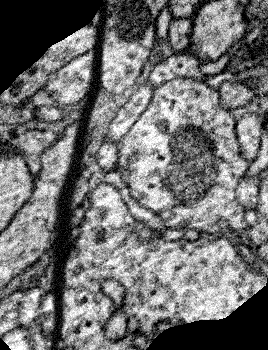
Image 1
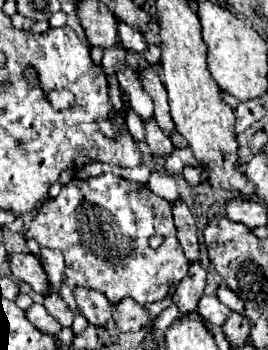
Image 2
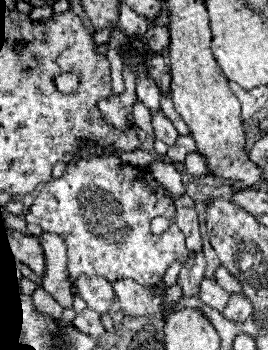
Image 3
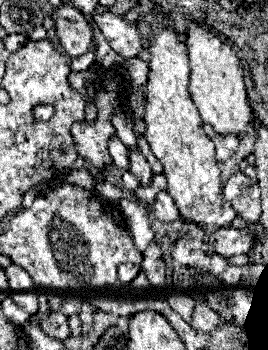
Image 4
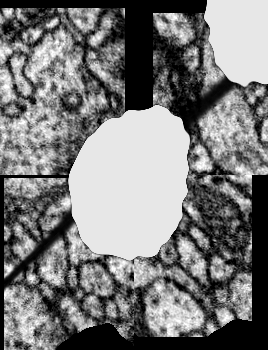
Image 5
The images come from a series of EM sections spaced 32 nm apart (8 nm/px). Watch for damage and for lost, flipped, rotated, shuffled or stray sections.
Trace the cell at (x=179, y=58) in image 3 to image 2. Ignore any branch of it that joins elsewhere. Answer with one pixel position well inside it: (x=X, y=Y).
(x=196, y=104)

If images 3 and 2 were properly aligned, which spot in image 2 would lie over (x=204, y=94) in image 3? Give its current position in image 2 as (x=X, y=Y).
(x=200, y=109)

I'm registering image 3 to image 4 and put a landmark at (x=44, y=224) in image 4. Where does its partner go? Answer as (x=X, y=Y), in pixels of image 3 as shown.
(x=74, y=191)

